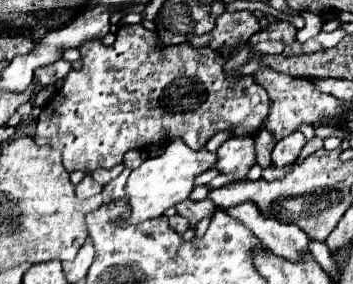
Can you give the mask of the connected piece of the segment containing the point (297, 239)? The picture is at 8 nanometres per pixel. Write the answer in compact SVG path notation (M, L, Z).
M243 202L235 208L227 210L233 218L247 224L247 228L263 242L267 250L277 256L283 256L291 262L299 262L309 254L311 238L291 224L281 224L277 220L259 216L259 210L251 202Z

